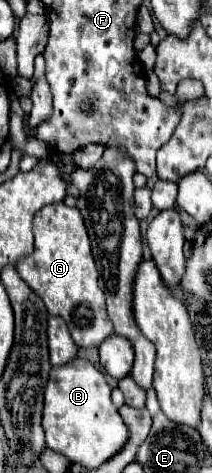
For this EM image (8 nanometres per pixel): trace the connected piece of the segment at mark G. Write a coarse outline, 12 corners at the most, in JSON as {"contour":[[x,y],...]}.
{"contour":[[80,211],[34,215],[16,270],[78,347],[114,329]]}

